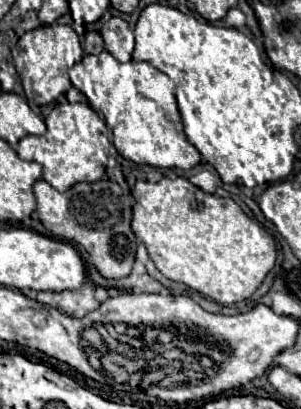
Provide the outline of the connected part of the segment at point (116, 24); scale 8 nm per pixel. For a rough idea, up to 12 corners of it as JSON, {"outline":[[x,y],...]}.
{"outline":[[121,17],[101,27],[105,49],[117,61],[131,61],[133,29]]}

